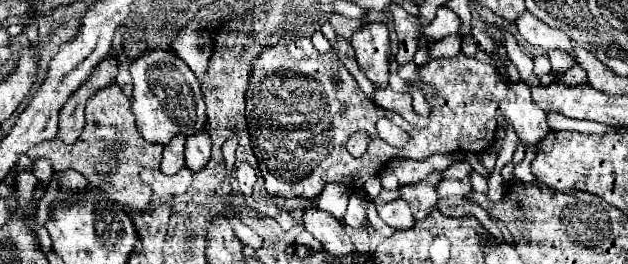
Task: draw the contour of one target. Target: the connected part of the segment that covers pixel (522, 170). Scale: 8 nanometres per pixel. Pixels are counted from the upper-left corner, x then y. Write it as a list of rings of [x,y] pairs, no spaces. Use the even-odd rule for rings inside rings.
[[[528,145],[526,159],[514,167],[514,171],[512,171],[514,181],[518,181],[518,183],[534,183],[534,181],[538,181],[538,179],[532,175],[532,171],[530,171],[530,163],[532,163],[532,157],[534,157],[534,149],[536,149],[534,145]]]

